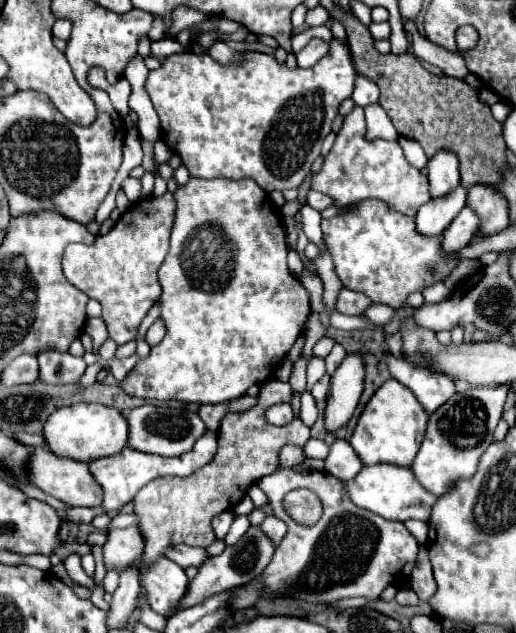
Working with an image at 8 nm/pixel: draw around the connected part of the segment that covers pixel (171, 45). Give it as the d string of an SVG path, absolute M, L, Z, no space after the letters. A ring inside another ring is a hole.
M161 39L151 43L151 54L155 57L169 57L169 55L181 52L185 52L185 47L175 39Z

